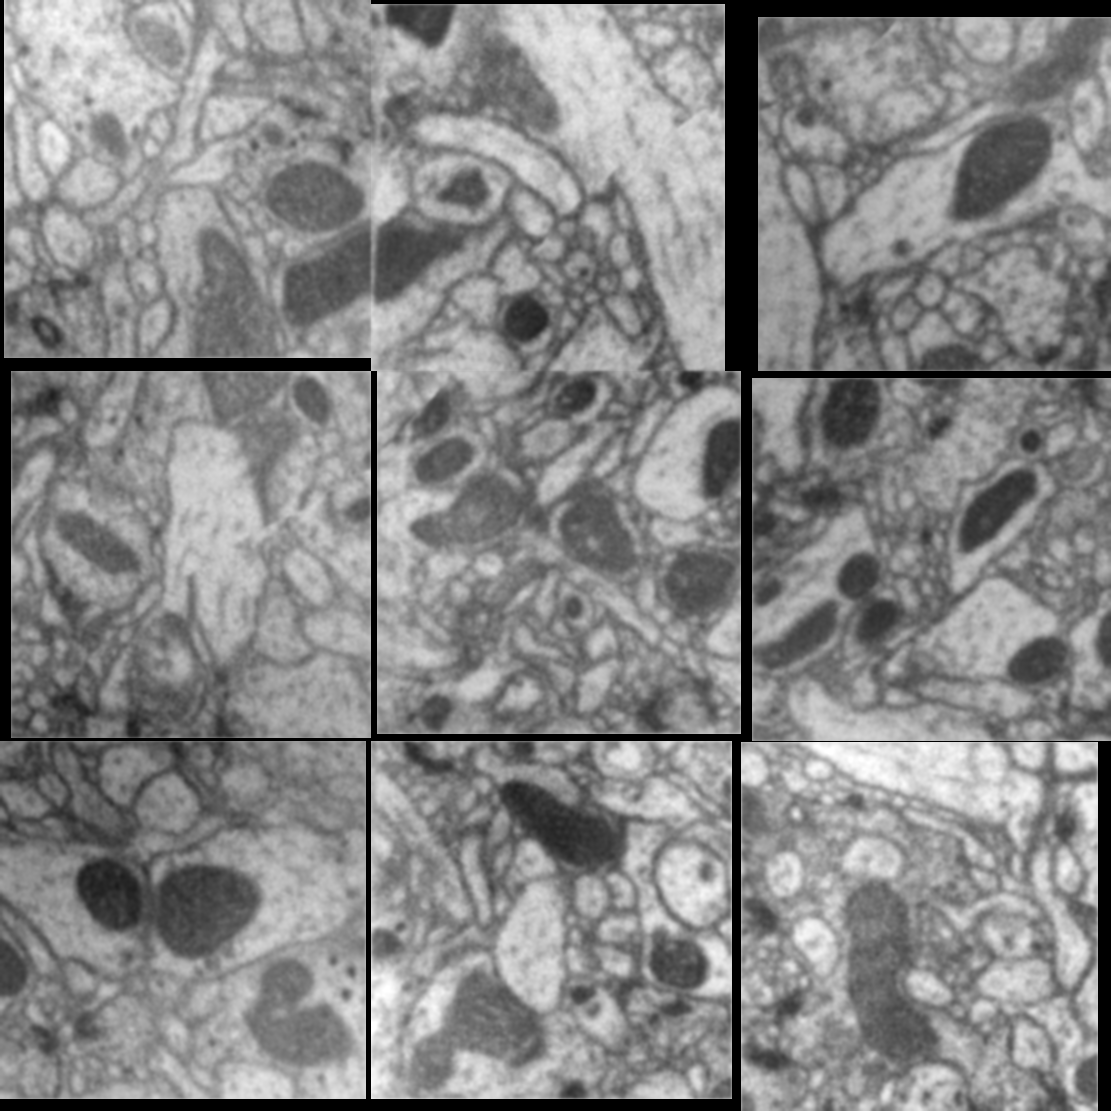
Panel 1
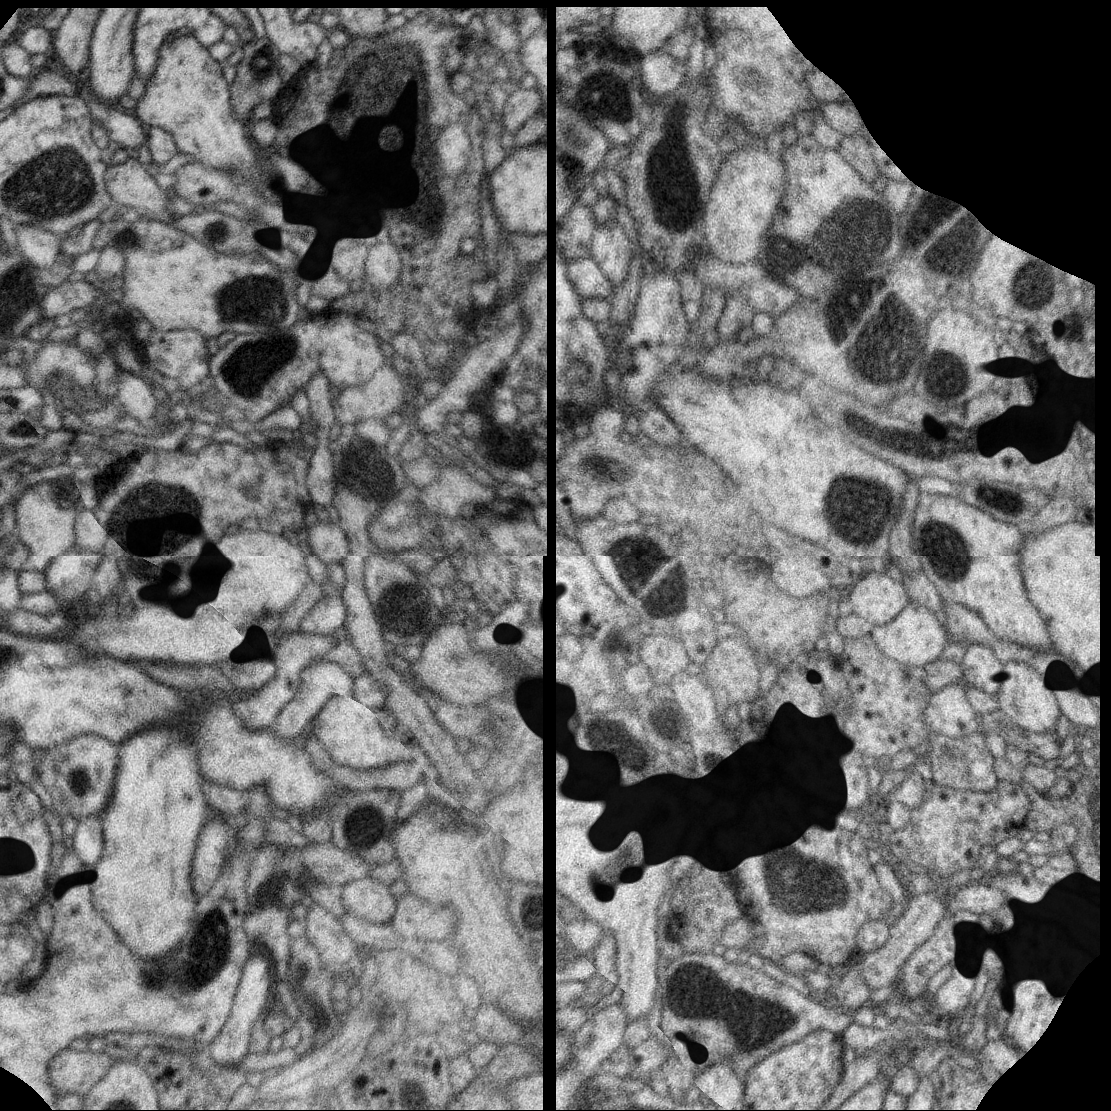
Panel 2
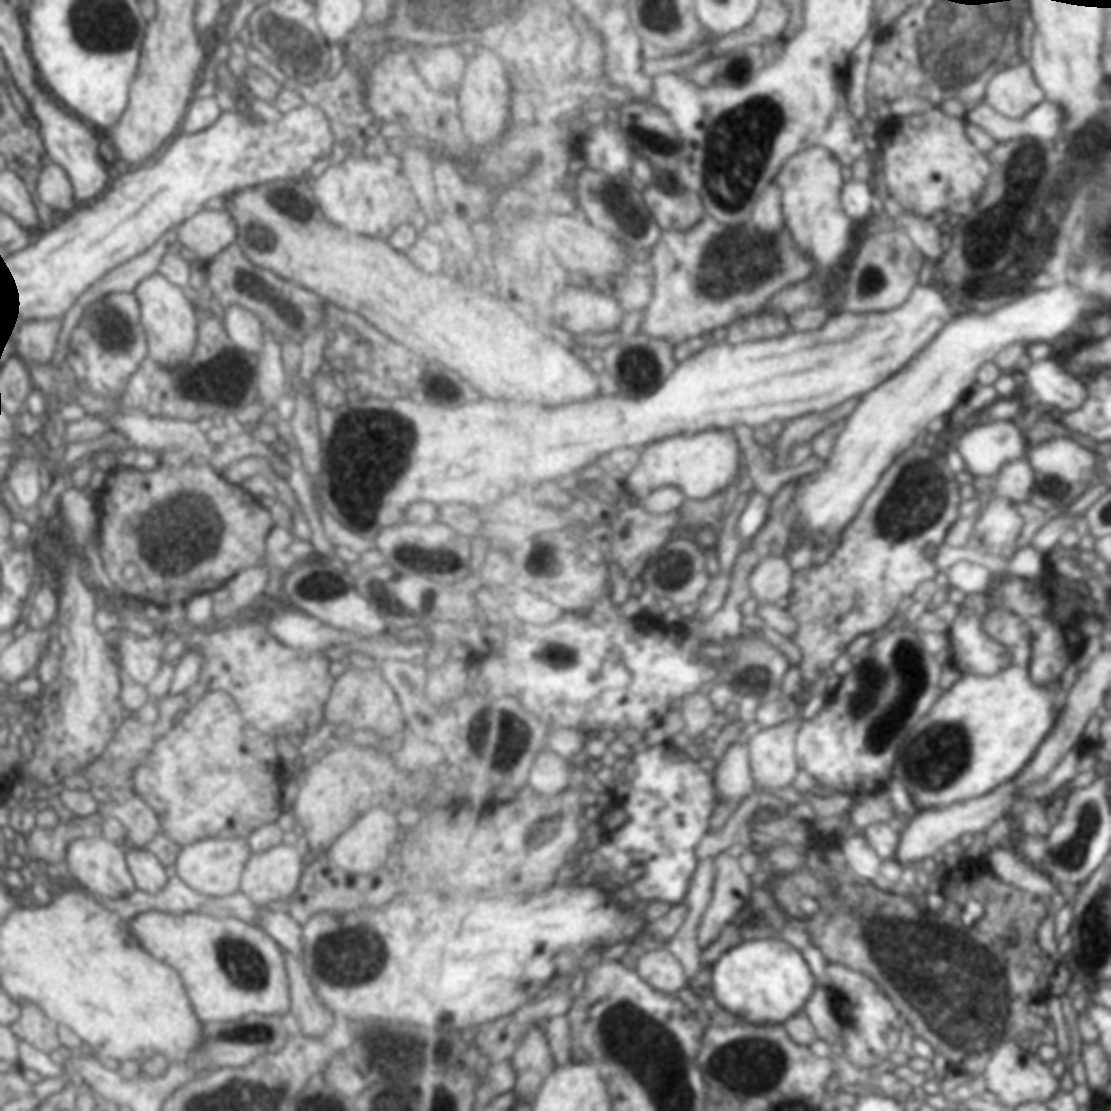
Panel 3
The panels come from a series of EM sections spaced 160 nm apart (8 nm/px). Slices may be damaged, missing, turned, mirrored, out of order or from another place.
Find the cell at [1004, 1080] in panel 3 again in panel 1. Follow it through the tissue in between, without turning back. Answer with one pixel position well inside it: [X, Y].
[1024, 981]

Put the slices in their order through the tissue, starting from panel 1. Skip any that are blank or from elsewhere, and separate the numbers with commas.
1, 2, 3

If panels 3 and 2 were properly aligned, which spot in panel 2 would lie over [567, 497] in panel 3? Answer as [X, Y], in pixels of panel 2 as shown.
[468, 744]

